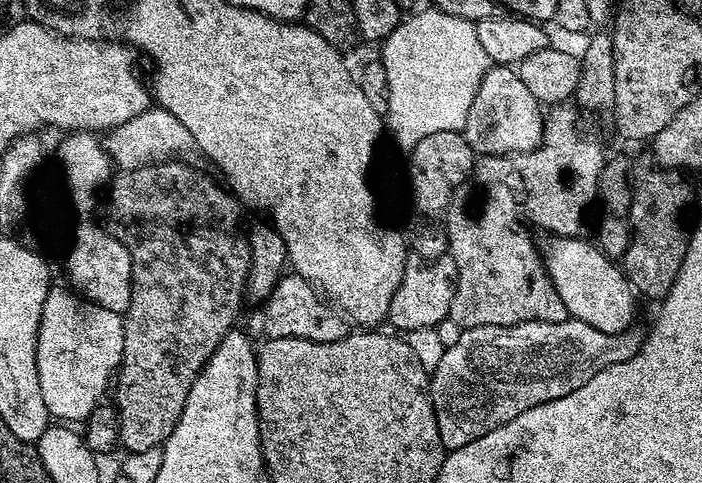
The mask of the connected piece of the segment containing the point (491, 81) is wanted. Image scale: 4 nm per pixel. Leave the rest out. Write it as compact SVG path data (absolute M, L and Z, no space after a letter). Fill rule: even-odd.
M492 66L482 78L470 112L464 119L463 136L477 157L507 156L510 152L529 152L540 145L544 133L542 105L522 83L519 71L512 66Z

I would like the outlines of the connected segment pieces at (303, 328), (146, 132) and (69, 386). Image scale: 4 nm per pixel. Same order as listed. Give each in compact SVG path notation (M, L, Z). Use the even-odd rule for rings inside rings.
M285 274L263 301L264 336L268 338L306 338L310 342L338 342L349 335L350 324L306 278Z
M150 106L129 122L120 123L105 135L102 143L113 165L126 174L141 171L148 164L150 166L173 160L190 160L199 153L190 130L174 114L159 106Z
M53 287L42 306L36 334L38 386L42 386L42 402L46 402L49 417L56 419L57 416L60 422L83 422L105 399L104 391L107 388L109 391L109 381L124 359L124 322L121 313L106 310L106 306L95 304L92 300L85 300L75 291L67 291Z

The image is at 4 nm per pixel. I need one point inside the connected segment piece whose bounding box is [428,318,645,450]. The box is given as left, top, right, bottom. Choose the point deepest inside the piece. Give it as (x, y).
(492, 373)

